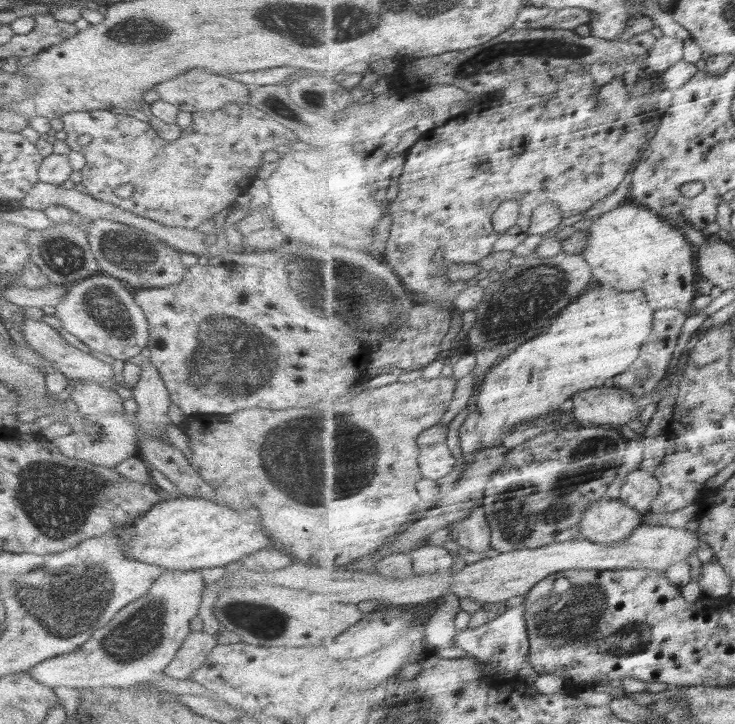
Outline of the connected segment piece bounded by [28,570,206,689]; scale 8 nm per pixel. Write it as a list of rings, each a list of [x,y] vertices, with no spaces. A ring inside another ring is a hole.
[[[164,570],[150,590],[114,615],[106,626],[96,629],[78,649],[43,660],[28,670],[34,680],[55,689],[68,687],[122,688],[149,682],[150,676],[170,664],[190,630],[190,620],[197,616],[206,584],[200,570]]]

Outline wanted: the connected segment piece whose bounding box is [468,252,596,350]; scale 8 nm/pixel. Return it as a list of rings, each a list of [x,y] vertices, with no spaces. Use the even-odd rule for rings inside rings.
[[[562,253],[552,258],[528,259],[518,267],[506,270],[501,279],[494,281],[485,289],[482,302],[473,310],[477,313],[475,327],[469,332],[468,341],[480,349],[494,348],[500,344],[529,342],[540,336],[540,322],[558,318],[558,314],[568,308],[574,300],[586,294],[586,288],[595,280],[593,266],[584,254]],[[522,314],[524,314],[524,340],[522,340]]]

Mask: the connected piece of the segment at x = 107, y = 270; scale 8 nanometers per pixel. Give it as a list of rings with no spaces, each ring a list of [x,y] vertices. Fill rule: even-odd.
[[[98,219],[85,221],[87,225],[87,239],[91,246],[91,253],[97,260],[98,268],[108,276],[117,278],[130,287],[132,290],[147,288],[164,288],[168,285],[178,284],[185,276],[185,265],[182,264],[178,251],[165,242],[162,242],[157,236],[140,230],[135,226],[125,225],[113,220]]]

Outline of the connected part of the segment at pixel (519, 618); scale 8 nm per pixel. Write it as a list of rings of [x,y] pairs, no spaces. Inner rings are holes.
[[[526,604],[512,607],[488,624],[458,633],[455,643],[459,648],[467,651],[469,655],[482,660],[483,663],[491,664],[501,672],[514,673],[516,676],[524,668],[524,662],[530,660],[532,639],[526,622],[526,611]]]

